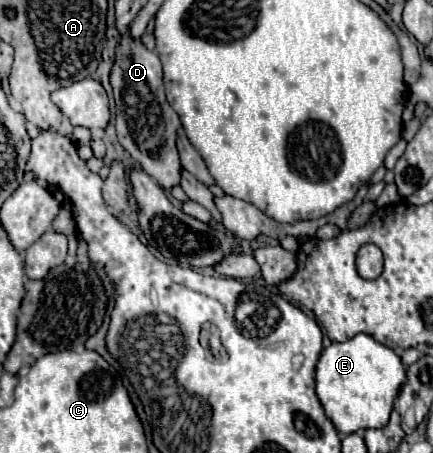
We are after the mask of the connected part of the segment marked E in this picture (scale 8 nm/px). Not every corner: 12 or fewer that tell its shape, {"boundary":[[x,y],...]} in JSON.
{"boundary":[[356,334],[316,362],[340,434],[378,428],[406,382],[400,356]]}

